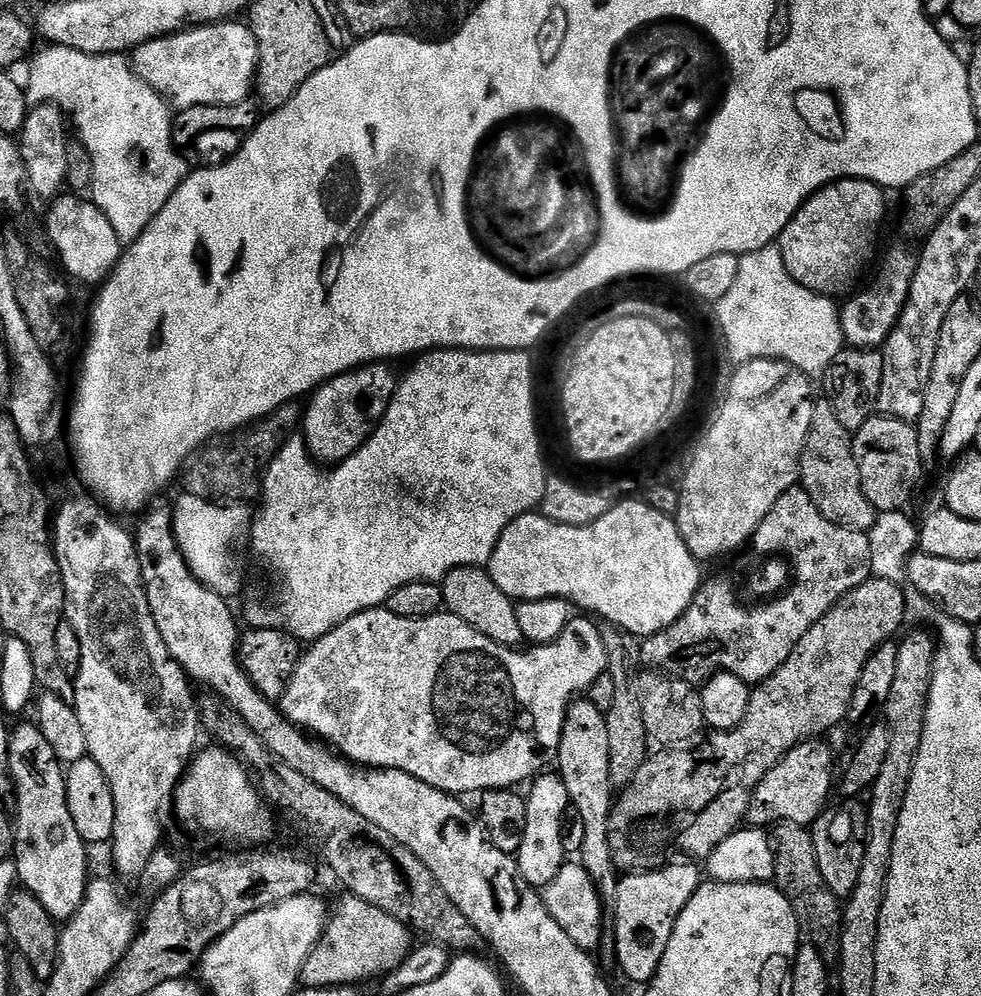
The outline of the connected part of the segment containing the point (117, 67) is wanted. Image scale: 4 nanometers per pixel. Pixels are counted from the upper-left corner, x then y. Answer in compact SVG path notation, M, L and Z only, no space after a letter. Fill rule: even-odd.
M44 46L38 52L31 57L33 60L32 69L28 72L28 84L26 80L28 103L32 106L57 104L60 107L60 111L70 121L75 135L76 132L80 135L77 136L79 143L84 145L92 159L92 203L100 207L106 218L110 218L110 226L114 226L114 234L118 234L121 245L131 246L144 233L146 226L150 226L150 222L158 218L162 206L170 202L174 190L178 190L178 186L190 171L189 165L182 159L176 143L172 140L173 109L163 96L159 96L136 73L127 55L91 56L59 46Z

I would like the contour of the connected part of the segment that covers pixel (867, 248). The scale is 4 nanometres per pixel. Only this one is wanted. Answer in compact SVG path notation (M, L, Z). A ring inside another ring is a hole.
M862 179L837 180L809 196L776 242L786 272L821 296L849 295L874 256L880 226L886 216L885 196L880 185Z

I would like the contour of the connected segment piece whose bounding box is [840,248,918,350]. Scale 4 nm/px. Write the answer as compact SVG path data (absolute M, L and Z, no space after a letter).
M908 248L890 249L885 254L884 261L880 264L880 273L873 278L872 285L864 289L861 287L843 301L845 304L840 308L840 321L847 347L876 350L888 341L888 335L894 330L906 306L906 298L910 294L910 282L914 282L917 259L917 253L911 252Z

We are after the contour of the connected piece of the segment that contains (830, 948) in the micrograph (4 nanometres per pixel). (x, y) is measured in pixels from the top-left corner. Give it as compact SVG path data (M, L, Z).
M781 824L774 832L776 849L775 887L788 899L798 918L803 935L824 955L830 966L840 958L840 923L844 921L842 900L826 886L822 870L818 870L818 858L814 854L812 833L798 824Z

